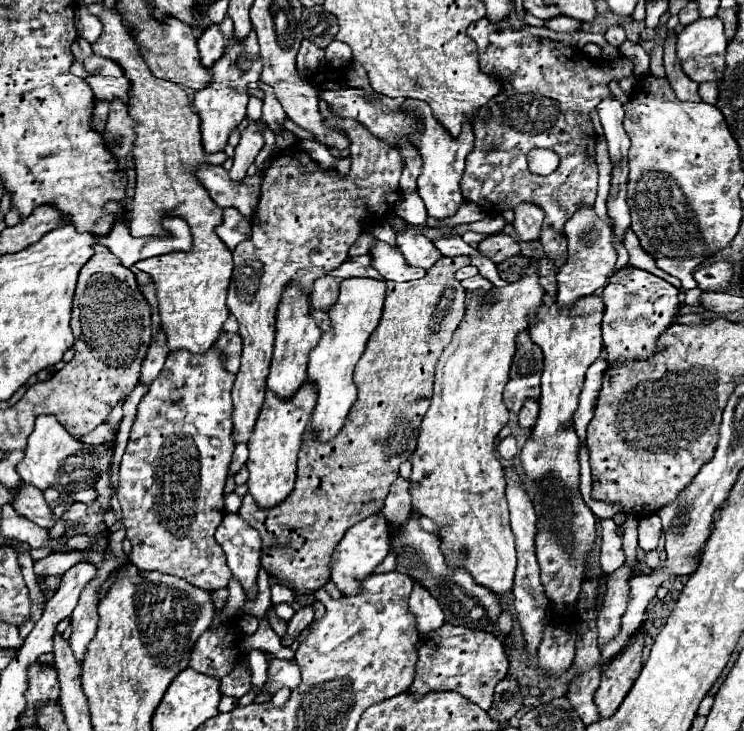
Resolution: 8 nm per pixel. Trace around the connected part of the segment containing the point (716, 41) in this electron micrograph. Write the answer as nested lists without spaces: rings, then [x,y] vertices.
[[[700,17],[698,21],[690,23],[688,27],[682,29],[682,33],[678,35],[678,43],[676,43],[678,59],[682,63],[684,73],[696,83],[720,81],[722,73],[724,73],[726,45],[728,45],[728,41],[724,37],[724,25],[722,25],[722,21],[718,17],[710,17],[710,19]]]

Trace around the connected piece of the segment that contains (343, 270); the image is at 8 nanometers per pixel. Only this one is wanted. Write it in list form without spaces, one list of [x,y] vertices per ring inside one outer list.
[[[356,255],[350,257],[352,261],[344,261],[340,267],[336,267],[334,271],[330,271],[332,275],[346,279],[346,277],[376,277],[380,273],[376,273],[374,265],[372,265],[372,257],[370,255]]]

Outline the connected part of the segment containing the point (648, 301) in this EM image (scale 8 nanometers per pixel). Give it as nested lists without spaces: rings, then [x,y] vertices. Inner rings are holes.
[[[626,267],[616,271],[614,277],[608,279],[604,289],[604,321],[602,321],[602,337],[606,349],[606,363],[624,363],[624,361],[644,361],[658,351],[658,339],[674,323],[680,301],[678,289],[668,281],[654,277],[648,271]]]

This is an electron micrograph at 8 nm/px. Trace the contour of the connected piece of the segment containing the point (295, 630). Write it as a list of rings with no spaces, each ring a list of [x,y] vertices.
[[[306,605],[304,609],[296,611],[296,615],[292,617],[292,621],[288,623],[286,635],[282,637],[282,645],[290,647],[290,645],[298,639],[298,635],[312,623],[312,619],[314,619],[314,609],[312,609],[312,605]]]

